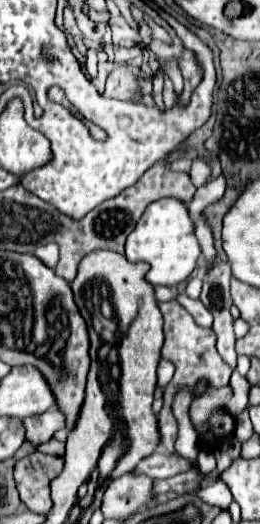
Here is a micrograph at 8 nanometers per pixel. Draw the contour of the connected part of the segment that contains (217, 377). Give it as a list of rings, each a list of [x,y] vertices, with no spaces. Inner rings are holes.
[[[158,302],[158,308],[164,316],[164,346],[162,346],[162,356],[166,356],[174,366],[176,366],[176,374],[172,378],[172,382],[168,384],[166,392],[164,392],[164,408],[158,414],[158,426],[160,426],[160,434],[162,434],[162,446],[166,446],[170,452],[174,452],[174,442],[176,442],[176,432],[178,432],[178,424],[176,418],[170,410],[172,404],[172,396],[176,392],[178,386],[188,386],[192,390],[192,386],[200,380],[206,378],[210,384],[208,386],[226,386],[230,380],[232,370],[224,364],[224,360],[218,356],[216,352],[216,334],[212,328],[200,328],[192,316],[176,302]]]

